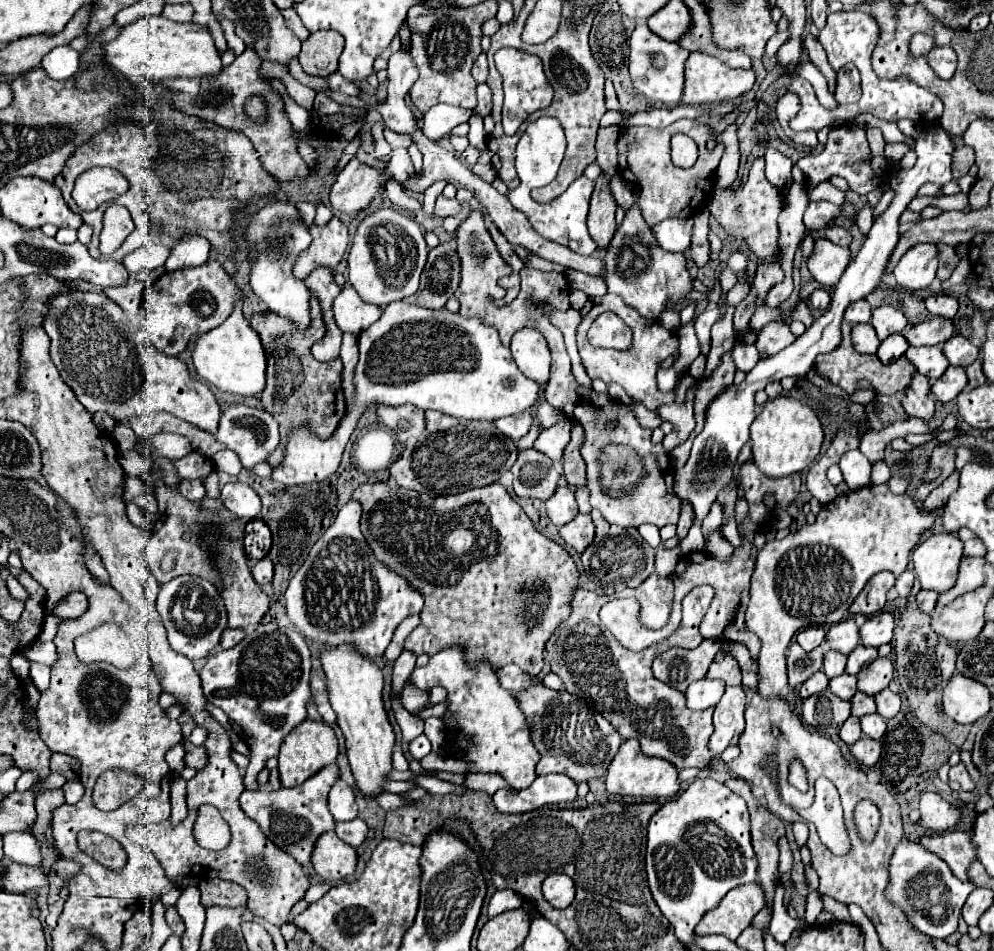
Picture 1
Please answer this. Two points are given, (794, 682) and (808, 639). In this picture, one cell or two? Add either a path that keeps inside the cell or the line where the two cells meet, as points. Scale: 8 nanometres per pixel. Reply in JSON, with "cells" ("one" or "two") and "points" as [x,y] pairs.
{"cells":"two","points":[[797,642],[805,651],[808,652],[813,651],[813,649],[816,649],[818,646],[824,645]]}

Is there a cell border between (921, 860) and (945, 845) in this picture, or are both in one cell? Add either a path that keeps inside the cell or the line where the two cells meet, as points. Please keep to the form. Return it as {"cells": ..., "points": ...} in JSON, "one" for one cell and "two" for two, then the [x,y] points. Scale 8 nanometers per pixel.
{"cells":"two","points":[[920,841],[926,850],[932,851],[945,860],[945,863],[949,865],[955,877],[958,877],[961,881],[970,881]]}

